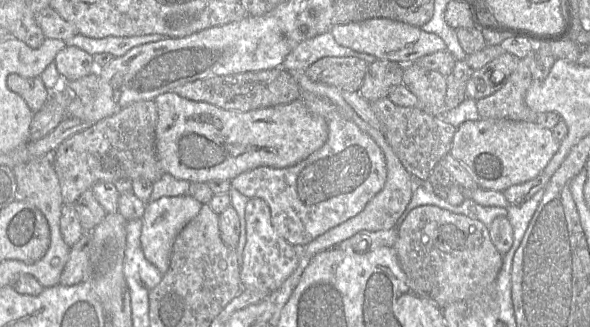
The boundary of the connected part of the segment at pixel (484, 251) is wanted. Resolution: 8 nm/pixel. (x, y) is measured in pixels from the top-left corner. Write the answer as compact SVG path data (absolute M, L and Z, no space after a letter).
M423 205L412 209L397 231L393 247L409 286L442 309L453 302L466 302L496 281L502 267L503 254L492 243L489 227L466 215Z

